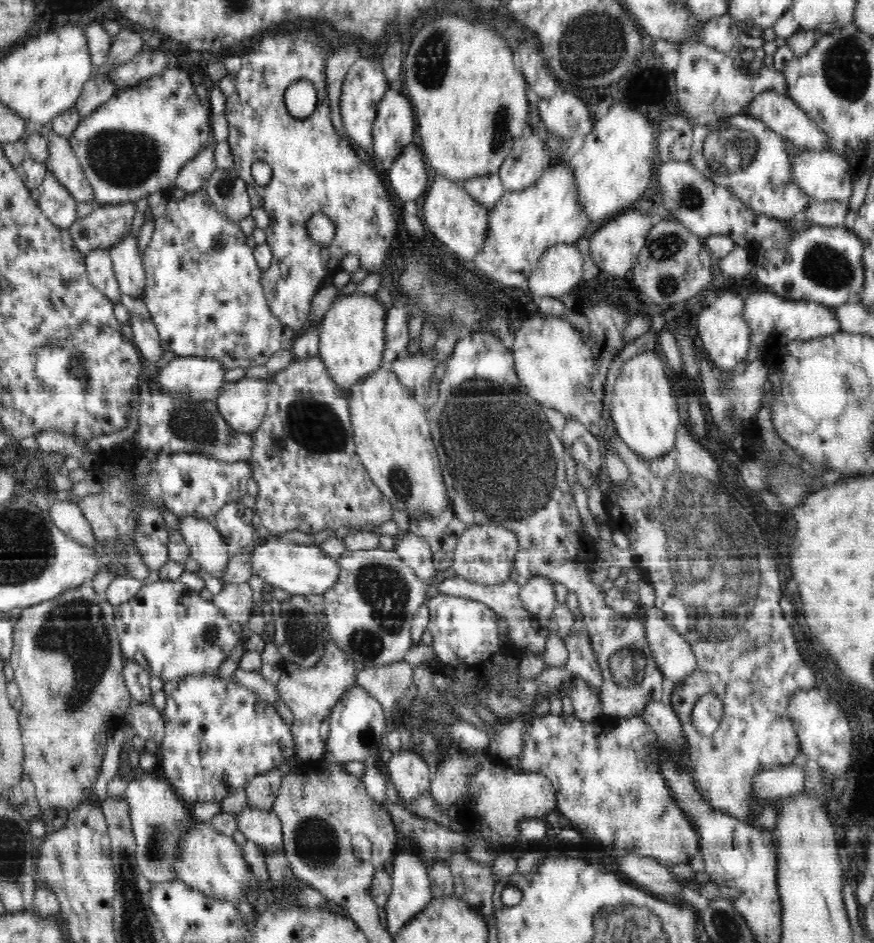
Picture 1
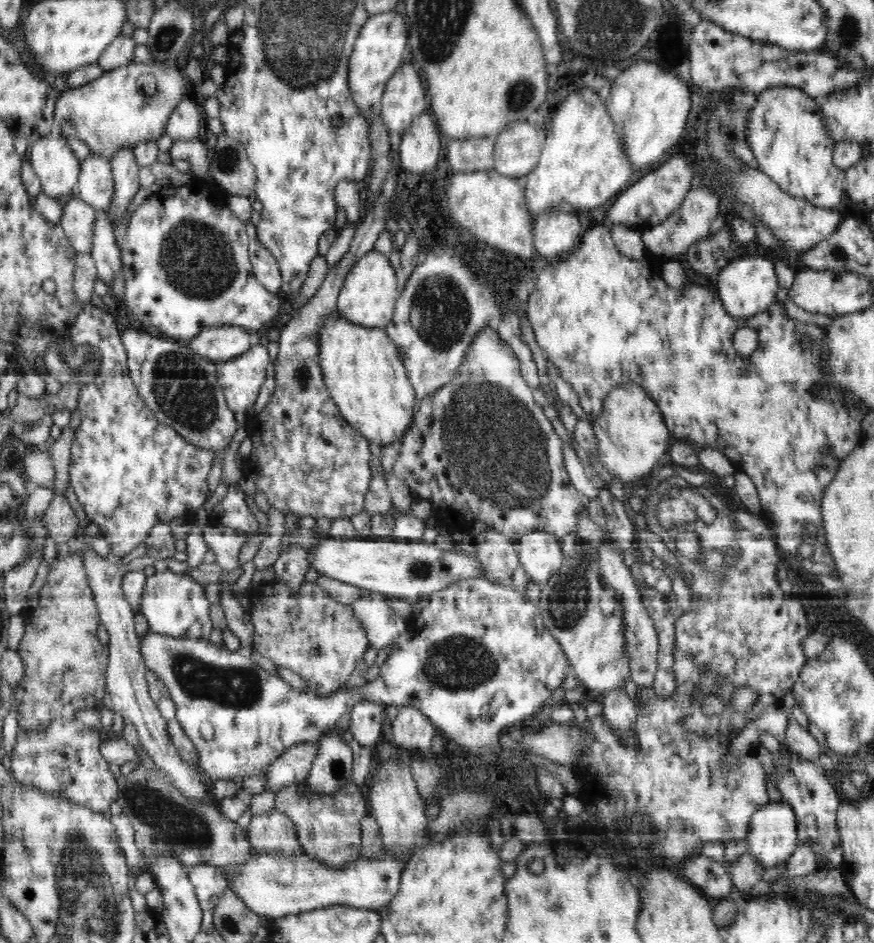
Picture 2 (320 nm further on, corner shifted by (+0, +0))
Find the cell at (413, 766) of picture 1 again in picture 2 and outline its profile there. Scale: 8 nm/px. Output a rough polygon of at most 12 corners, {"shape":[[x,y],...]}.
{"shape":[[400,707],[393,741],[412,756],[431,757],[438,733],[416,707]]}

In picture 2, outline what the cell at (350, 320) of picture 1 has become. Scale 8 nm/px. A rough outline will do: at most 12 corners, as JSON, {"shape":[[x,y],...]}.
{"shape":[[378,249],[346,275],[340,317],[384,329],[399,297],[398,273]]}

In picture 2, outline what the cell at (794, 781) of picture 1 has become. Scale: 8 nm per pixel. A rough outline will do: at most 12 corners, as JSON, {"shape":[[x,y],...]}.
{"shape":[[790,719],[782,746],[800,759],[814,762],[820,742],[796,719]]}

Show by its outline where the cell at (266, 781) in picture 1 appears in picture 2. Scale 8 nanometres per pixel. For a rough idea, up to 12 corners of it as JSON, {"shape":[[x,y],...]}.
{"shape":[[318,742],[287,748],[268,768],[266,789],[303,784]]}

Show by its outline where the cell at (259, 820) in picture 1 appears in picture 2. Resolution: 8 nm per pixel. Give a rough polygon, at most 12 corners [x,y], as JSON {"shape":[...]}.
{"shape":[[276,808],[253,815],[256,853],[303,853],[295,824]]}

